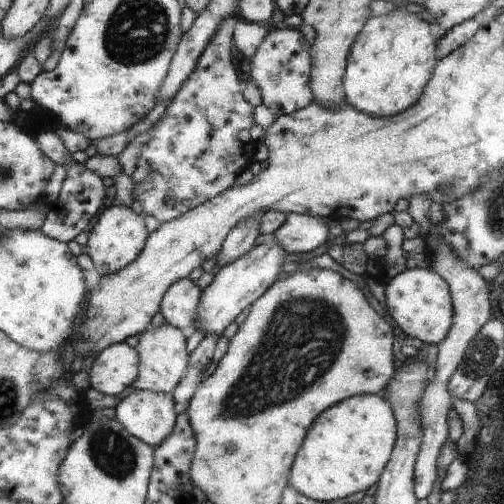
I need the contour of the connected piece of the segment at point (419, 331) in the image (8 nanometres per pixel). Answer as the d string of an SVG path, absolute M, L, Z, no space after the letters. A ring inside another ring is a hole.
M418 267L405 269L384 284L381 292L387 313L408 341L427 346L436 345L445 338L451 326L453 309L448 284L435 271Z

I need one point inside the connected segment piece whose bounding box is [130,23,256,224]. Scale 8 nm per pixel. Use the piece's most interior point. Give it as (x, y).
(201, 142)

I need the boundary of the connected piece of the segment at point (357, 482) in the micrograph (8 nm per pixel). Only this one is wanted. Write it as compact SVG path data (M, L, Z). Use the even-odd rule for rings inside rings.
M359 394L321 412L307 430L290 466L291 489L315 502L339 501L363 492L378 480L395 442L390 404L379 394Z

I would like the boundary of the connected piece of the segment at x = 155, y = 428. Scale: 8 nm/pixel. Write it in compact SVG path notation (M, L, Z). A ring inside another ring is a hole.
M141 390L125 397L112 413L133 436L157 450L175 430L179 418L175 406L171 394Z

